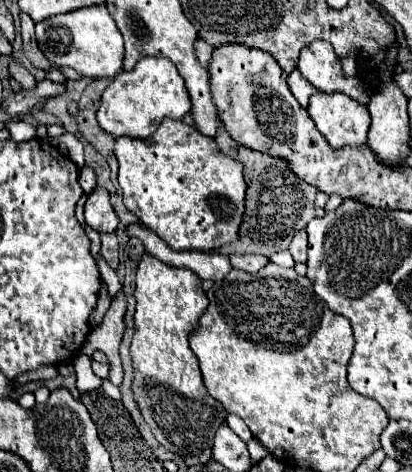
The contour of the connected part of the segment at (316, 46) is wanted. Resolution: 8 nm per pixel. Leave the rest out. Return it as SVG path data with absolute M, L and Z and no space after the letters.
M316 40L302 48L298 70L320 92L342 92L360 104L370 100L366 84L358 74L352 78L344 76L340 58L334 56L334 48L326 40Z

